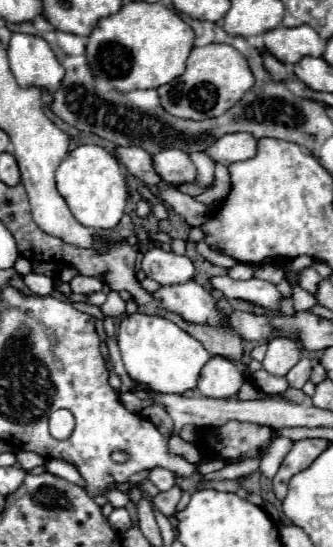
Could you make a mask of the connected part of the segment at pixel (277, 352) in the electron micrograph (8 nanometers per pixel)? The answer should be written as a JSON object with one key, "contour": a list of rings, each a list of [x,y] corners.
{"contour":[[[285,336],[273,338],[269,342],[267,354],[263,358],[263,370],[273,376],[285,376],[301,360],[301,346]]]}

